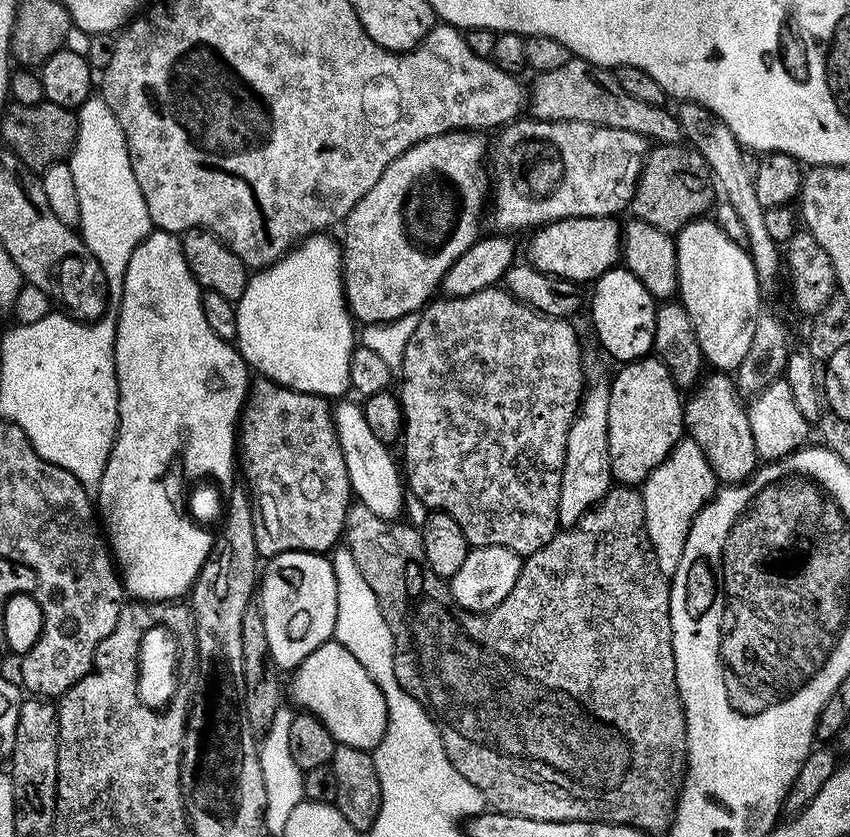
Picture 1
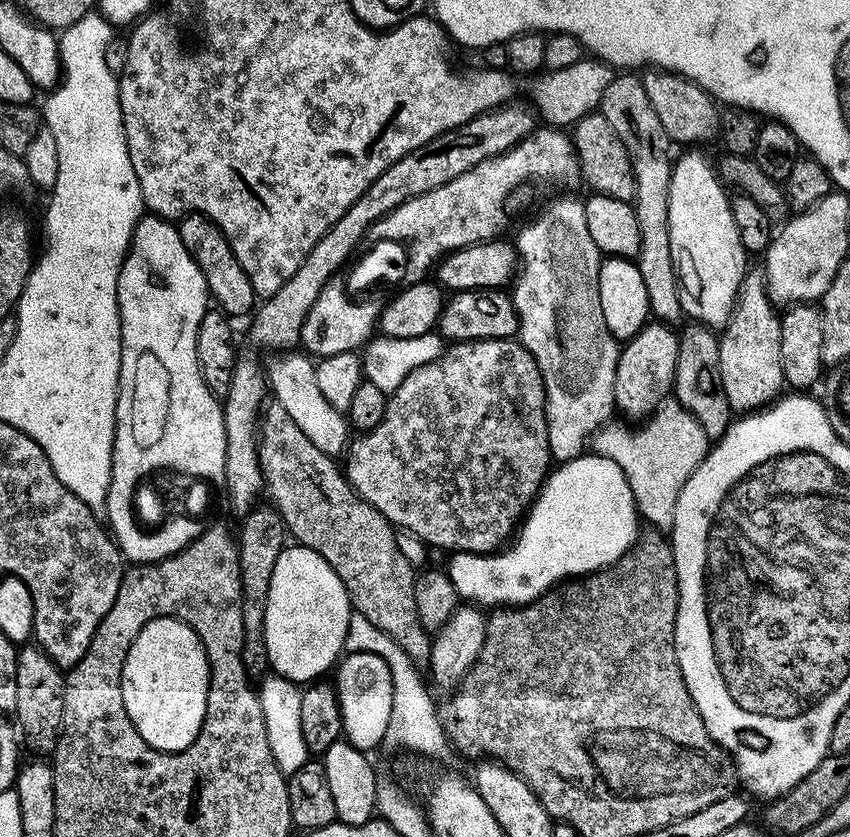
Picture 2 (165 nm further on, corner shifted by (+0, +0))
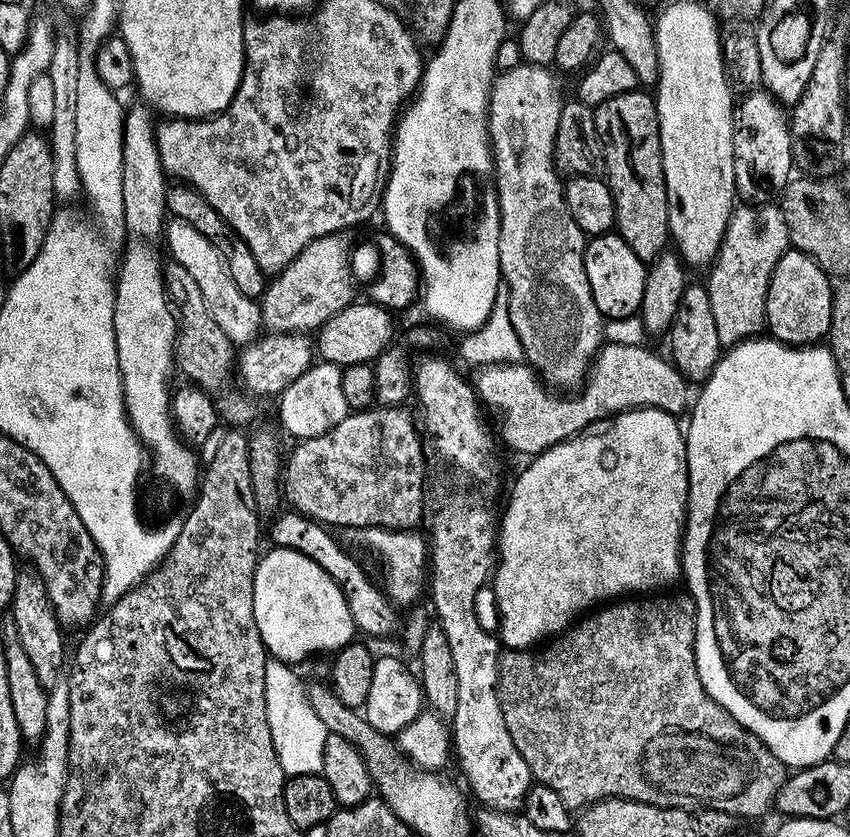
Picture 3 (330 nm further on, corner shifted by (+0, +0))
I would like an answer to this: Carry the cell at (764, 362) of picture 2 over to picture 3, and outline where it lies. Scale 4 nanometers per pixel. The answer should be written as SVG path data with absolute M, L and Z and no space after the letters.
M748 202L745 205L745 208L735 209L726 234L720 243L720 252L712 261L708 270L710 271L708 280L706 279L706 287L710 294L710 310L714 314L718 338L724 346L753 339L759 333L756 331L765 327L767 287L770 286L771 274L774 272L775 264L790 248L784 213L777 205L775 208L775 203L764 202L757 206L755 203Z

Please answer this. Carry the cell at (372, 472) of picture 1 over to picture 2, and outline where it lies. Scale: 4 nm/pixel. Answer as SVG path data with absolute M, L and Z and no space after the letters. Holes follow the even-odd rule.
M288 350L283 354L276 354L272 361L267 361L266 375L270 385L271 395L275 403L280 404L298 422L298 430L318 446L326 455L336 458L349 447L350 425L347 415L341 409L330 406L326 398L322 398L322 390L318 390L318 378L316 377L316 364L307 355L296 350ZM300 355L300 356L299 356ZM322 411L328 415L328 420L324 420Z

